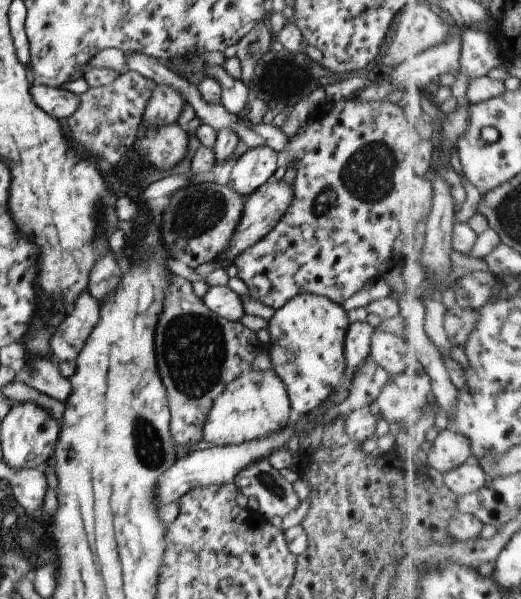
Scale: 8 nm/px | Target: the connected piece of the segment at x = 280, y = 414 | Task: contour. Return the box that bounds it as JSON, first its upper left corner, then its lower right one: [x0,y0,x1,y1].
[200,369,291,447]

